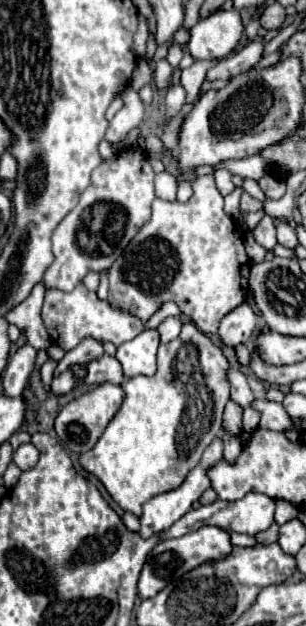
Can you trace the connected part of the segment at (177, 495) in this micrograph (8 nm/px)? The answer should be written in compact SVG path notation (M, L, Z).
M215 437L215 439L207 445L207 449L203 451L201 461L187 473L185 481L183 481L177 489L155 495L155 497L143 507L143 515L139 517L139 523L141 523L139 533L141 533L141 537L147 539L147 537L151 537L151 535L155 535L155 533L161 533L161 531L169 529L179 517L183 517L183 513L187 513L187 511L191 509L191 503L197 501L197 499L201 497L201 493L211 485L211 481L209 481L209 477L207 477L207 471L209 471L213 465L217 465L221 459L223 459L223 439L221 439L221 437Z

